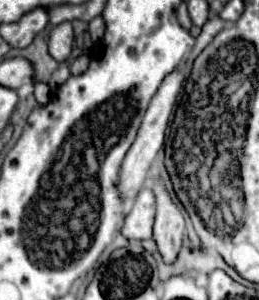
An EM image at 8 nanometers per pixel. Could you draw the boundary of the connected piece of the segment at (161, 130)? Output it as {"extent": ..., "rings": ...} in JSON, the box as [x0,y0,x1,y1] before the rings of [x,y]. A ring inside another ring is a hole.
{"extent":[119,65,183,199],"rings":[[[183,65],[173,69],[161,83],[161,87],[157,89],[157,93],[153,95],[149,107],[147,107],[147,113],[143,117],[143,123],[141,123],[141,129],[137,133],[137,139],[135,143],[131,145],[131,149],[127,151],[125,159],[123,159],[123,165],[121,165],[121,175],[119,175],[119,191],[125,199],[133,199],[141,187],[143,187],[143,181],[145,181],[145,175],[151,167],[151,161],[155,159],[155,155],[159,153],[159,149],[163,147],[165,143],[165,129],[167,129],[167,123],[169,123],[169,117],[171,117],[171,111],[173,111],[173,105],[177,101],[177,93],[181,91],[183,87]]]}

